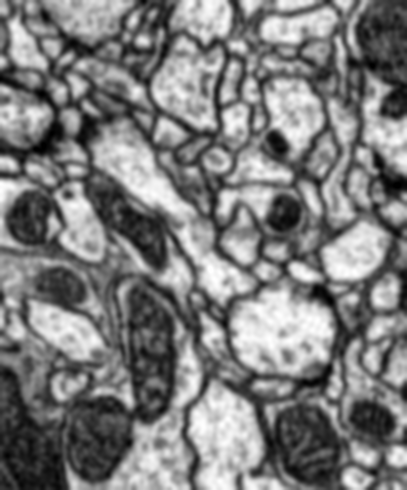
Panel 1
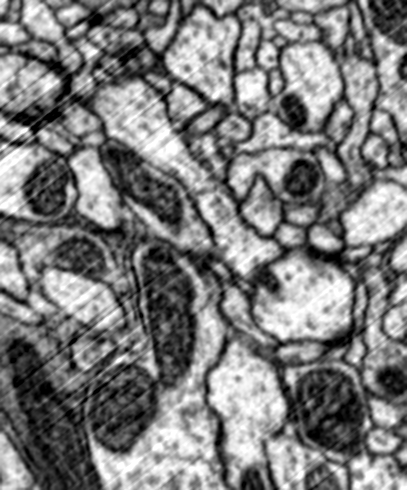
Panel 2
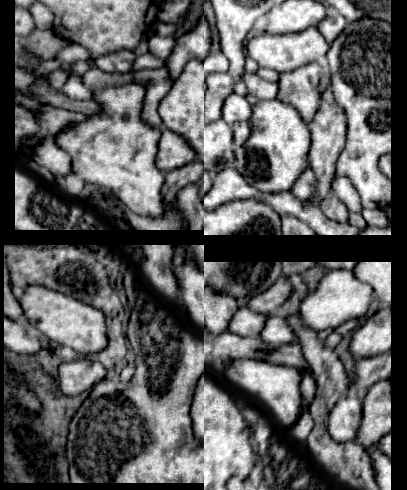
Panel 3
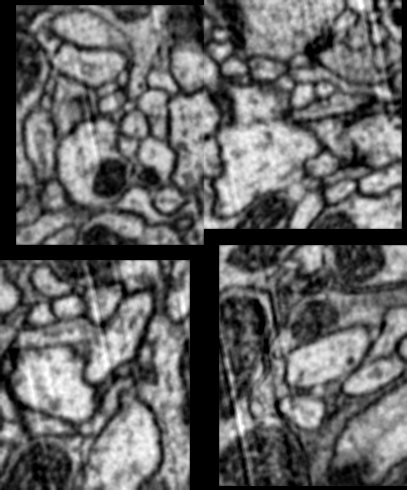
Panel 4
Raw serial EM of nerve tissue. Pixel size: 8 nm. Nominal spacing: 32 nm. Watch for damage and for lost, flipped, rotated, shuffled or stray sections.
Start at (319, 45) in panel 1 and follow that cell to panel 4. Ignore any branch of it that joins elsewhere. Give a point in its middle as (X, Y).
(72, 103)

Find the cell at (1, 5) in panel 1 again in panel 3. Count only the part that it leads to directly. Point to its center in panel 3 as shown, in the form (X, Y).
(21, 22)

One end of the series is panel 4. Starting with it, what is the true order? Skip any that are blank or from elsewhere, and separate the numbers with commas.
4, 3, 2, 1

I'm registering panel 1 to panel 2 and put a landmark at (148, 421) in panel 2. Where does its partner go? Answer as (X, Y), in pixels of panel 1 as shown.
(126, 453)

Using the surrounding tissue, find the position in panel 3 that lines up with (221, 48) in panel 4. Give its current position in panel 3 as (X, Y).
(163, 42)

